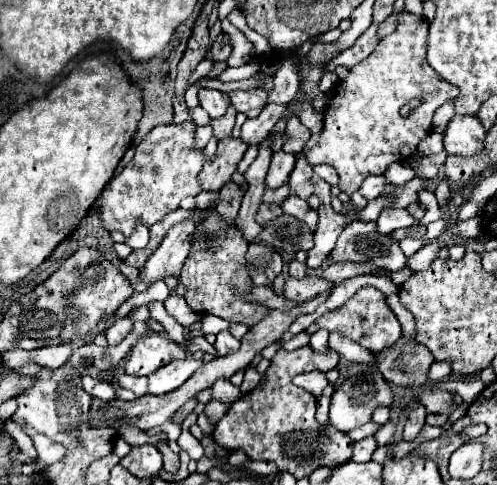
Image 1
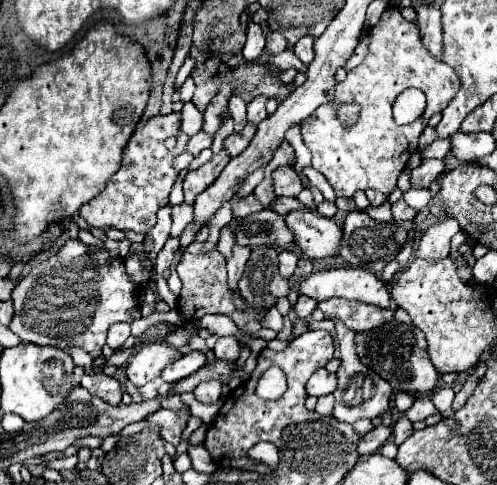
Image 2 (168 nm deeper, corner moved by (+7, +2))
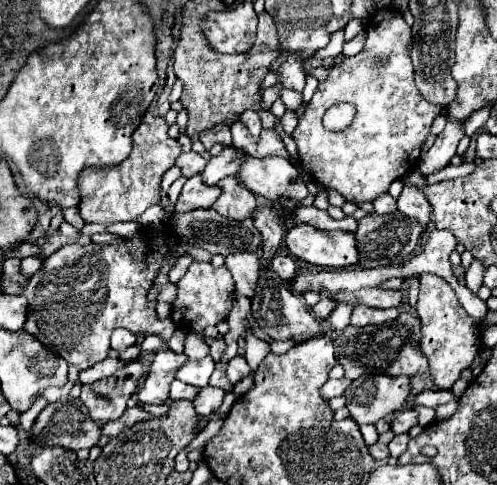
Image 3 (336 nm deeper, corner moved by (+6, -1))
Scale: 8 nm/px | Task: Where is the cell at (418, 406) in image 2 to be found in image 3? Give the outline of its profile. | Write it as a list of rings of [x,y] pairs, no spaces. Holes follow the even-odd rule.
[[[402,410],[394,422],[392,422],[392,432],[394,434],[402,434],[402,432],[408,432],[412,426],[416,426],[416,412],[414,410]]]

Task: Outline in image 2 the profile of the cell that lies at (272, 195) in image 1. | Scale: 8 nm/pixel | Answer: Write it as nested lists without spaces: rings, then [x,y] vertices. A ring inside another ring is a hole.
[[[275,197],[273,203],[271,203],[271,209],[281,213],[281,215],[287,215],[289,211],[295,211],[295,209],[305,209],[297,199],[291,199],[291,197]]]

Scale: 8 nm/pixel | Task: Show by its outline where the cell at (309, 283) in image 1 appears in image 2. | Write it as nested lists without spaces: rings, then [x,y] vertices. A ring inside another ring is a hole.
[[[351,267],[311,273],[309,277],[299,281],[299,293],[315,301],[325,301],[329,297],[345,297],[381,307],[387,307],[391,301],[385,283],[375,273]]]

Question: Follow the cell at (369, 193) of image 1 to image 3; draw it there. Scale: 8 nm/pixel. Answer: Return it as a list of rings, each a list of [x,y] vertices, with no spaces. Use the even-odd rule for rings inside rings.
[[[388,192],[382,194],[382,196],[378,196],[372,204],[374,204],[374,212],[378,212],[378,214],[386,214],[386,212],[398,210],[398,208],[396,208],[396,200],[394,200]]]

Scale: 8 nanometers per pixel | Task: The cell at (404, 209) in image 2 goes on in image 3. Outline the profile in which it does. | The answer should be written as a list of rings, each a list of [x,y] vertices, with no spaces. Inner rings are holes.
[[[404,186],[400,198],[398,198],[398,210],[422,224],[428,224],[428,216],[430,216],[430,204],[424,198],[424,194],[420,190],[416,190],[414,186]]]

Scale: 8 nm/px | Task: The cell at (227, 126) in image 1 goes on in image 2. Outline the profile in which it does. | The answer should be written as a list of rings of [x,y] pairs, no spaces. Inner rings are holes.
[[[199,131],[189,139],[187,151],[191,151],[193,155],[199,155],[199,151],[203,151],[205,147],[211,147],[211,143],[213,143],[213,137],[209,137],[205,131]]]

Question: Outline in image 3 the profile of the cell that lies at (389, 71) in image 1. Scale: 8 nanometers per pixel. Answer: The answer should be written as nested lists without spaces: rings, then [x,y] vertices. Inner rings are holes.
[[[378,10],[366,24],[366,36],[366,44],[356,56],[344,58],[340,66],[336,64],[328,70],[328,78],[318,84],[312,100],[304,104],[304,114],[300,116],[300,122],[292,132],[292,138],[298,144],[300,168],[314,176],[316,182],[320,182],[324,188],[338,190],[348,202],[354,204],[374,200],[376,196],[388,192],[388,186],[396,178],[402,178],[416,168],[420,148],[430,134],[432,120],[440,114],[440,110],[430,102],[424,102],[416,90],[414,70],[410,62],[412,30],[404,22],[404,18],[392,10]],[[340,102],[352,104],[356,108],[356,116],[346,130],[330,132],[322,126],[322,116],[330,106]]]

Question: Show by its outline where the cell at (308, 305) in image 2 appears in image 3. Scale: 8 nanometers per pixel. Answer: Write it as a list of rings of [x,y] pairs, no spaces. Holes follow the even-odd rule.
[[[322,298],[322,300],[312,308],[312,312],[314,312],[316,318],[326,320],[326,318],[330,316],[330,312],[336,308],[336,304],[338,304],[338,302],[334,302],[334,298]]]

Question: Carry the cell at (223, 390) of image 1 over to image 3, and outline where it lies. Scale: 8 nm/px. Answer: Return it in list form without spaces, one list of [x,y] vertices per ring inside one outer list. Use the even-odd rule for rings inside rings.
[[[206,386],[200,390],[200,394],[196,396],[194,400],[194,408],[200,416],[210,416],[212,412],[216,412],[222,404],[222,398],[224,398],[224,392],[220,388],[212,388],[212,386]]]

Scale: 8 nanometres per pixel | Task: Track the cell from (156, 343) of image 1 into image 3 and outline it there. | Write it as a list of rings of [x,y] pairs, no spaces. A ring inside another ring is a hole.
[[[162,350],[156,354],[148,376],[144,378],[144,384],[138,392],[138,400],[144,404],[164,404],[168,402],[170,394],[170,382],[174,380],[174,374],[178,368],[186,364],[184,354],[176,354],[172,350]]]

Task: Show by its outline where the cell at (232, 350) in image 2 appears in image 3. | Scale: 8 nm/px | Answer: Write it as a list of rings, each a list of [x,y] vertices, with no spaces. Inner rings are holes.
[[[236,356],[228,362],[228,378],[232,384],[238,384],[242,378],[246,378],[250,374],[250,366],[246,362],[244,356]]]

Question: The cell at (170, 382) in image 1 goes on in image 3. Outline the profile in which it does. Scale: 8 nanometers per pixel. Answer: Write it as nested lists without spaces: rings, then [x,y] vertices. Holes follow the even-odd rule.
[[[210,356],[202,358],[202,360],[188,360],[176,374],[178,380],[182,380],[184,384],[190,384],[190,386],[198,386],[198,388],[204,388],[210,380],[214,372],[214,360]]]

